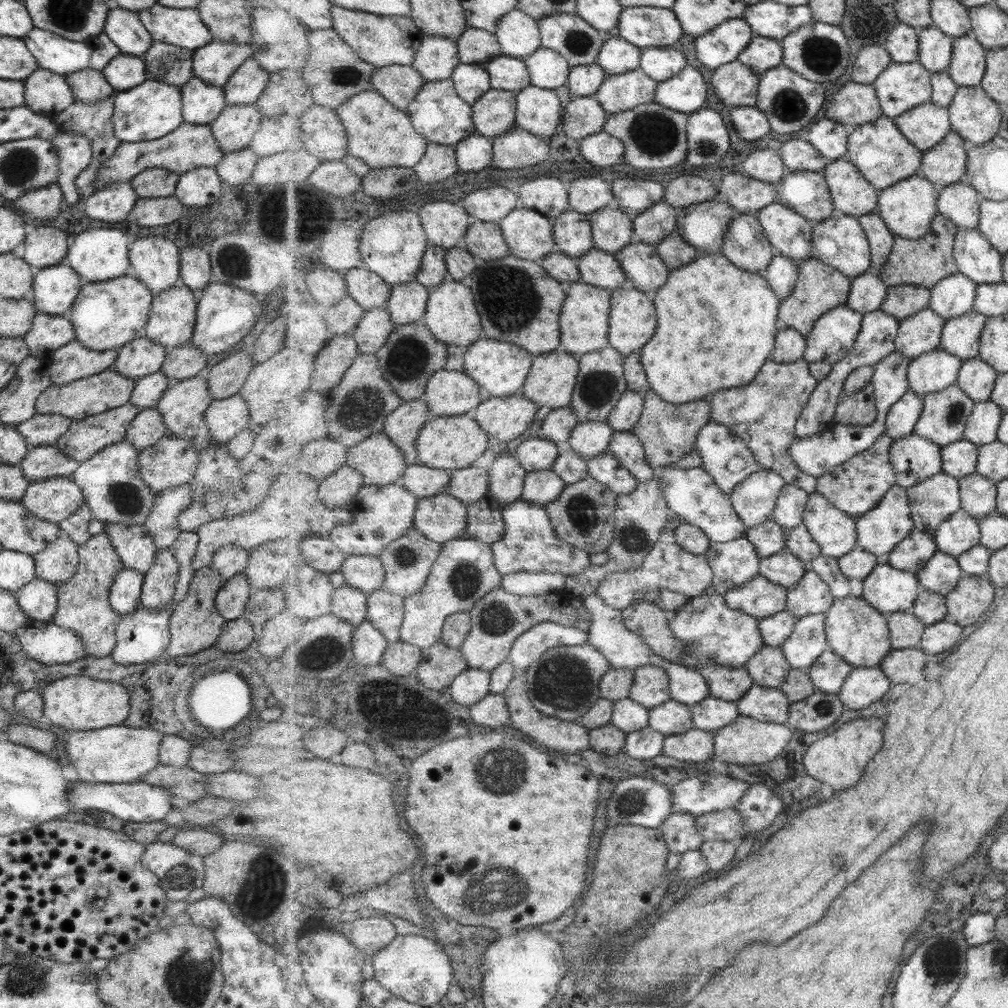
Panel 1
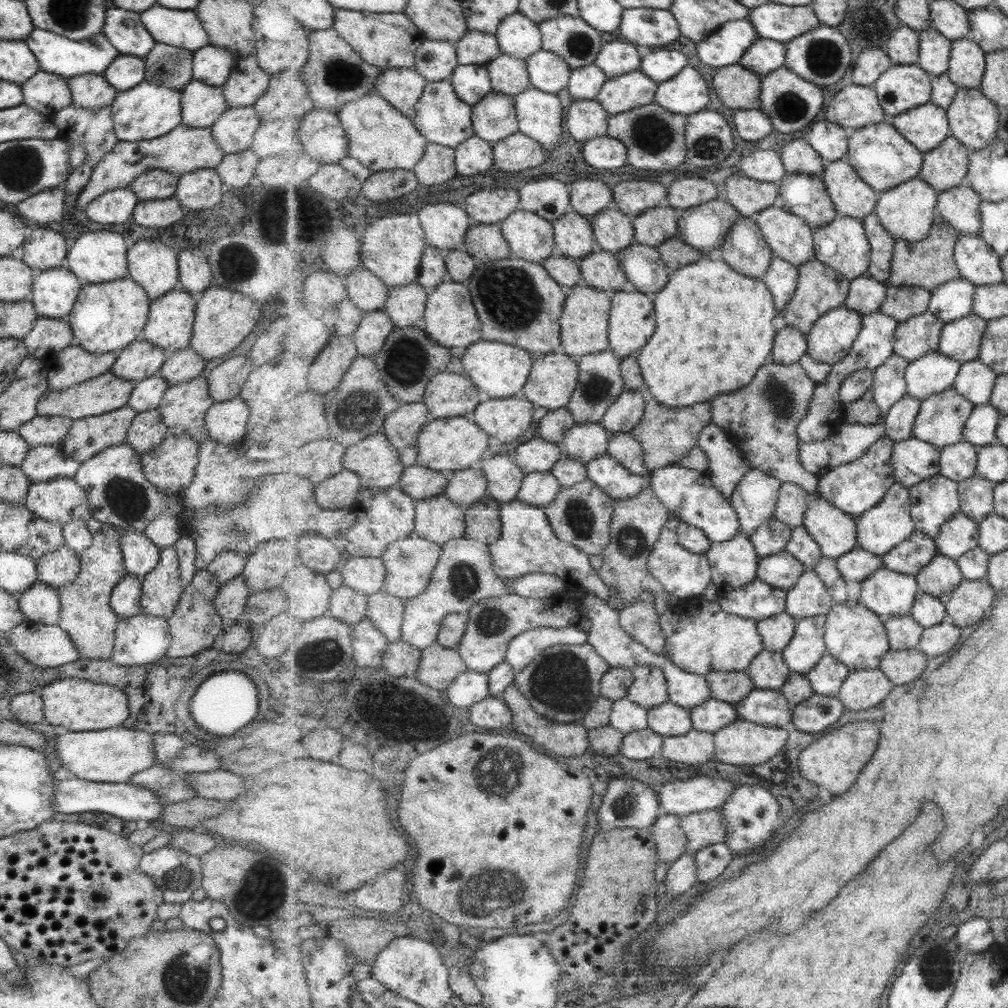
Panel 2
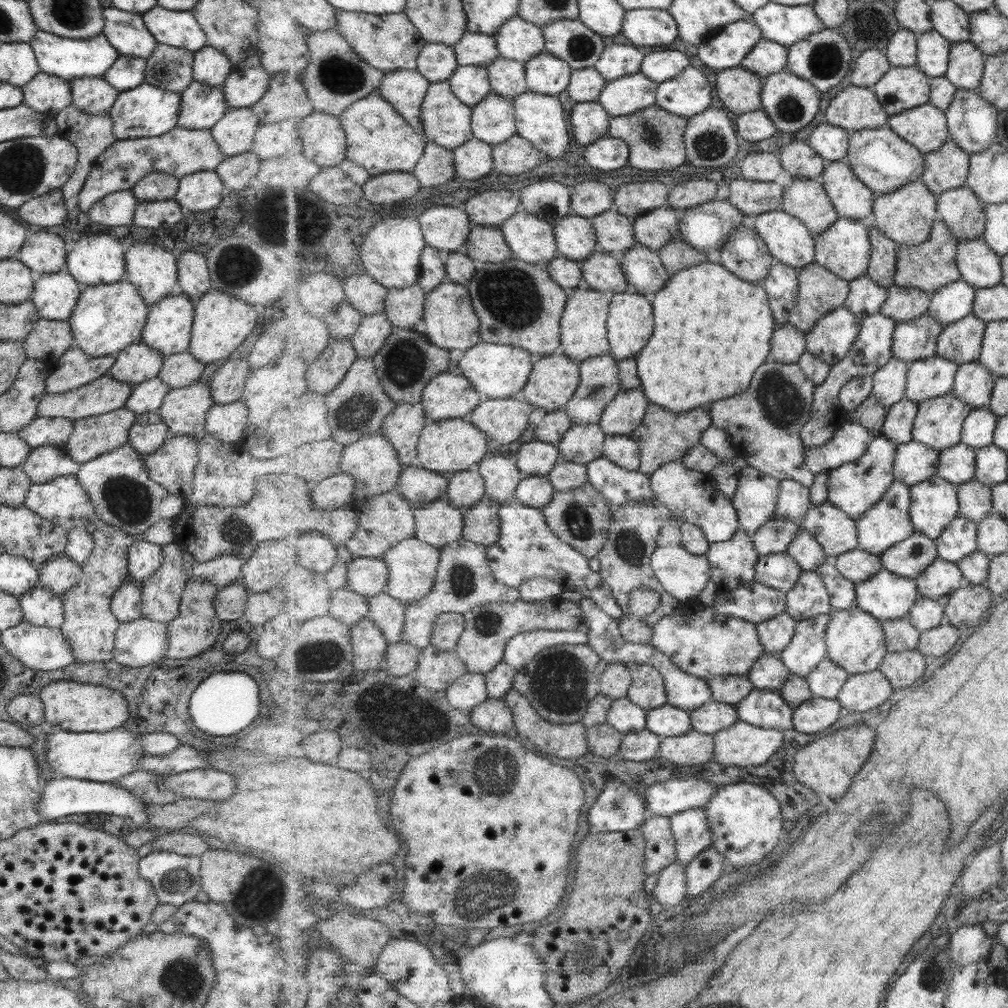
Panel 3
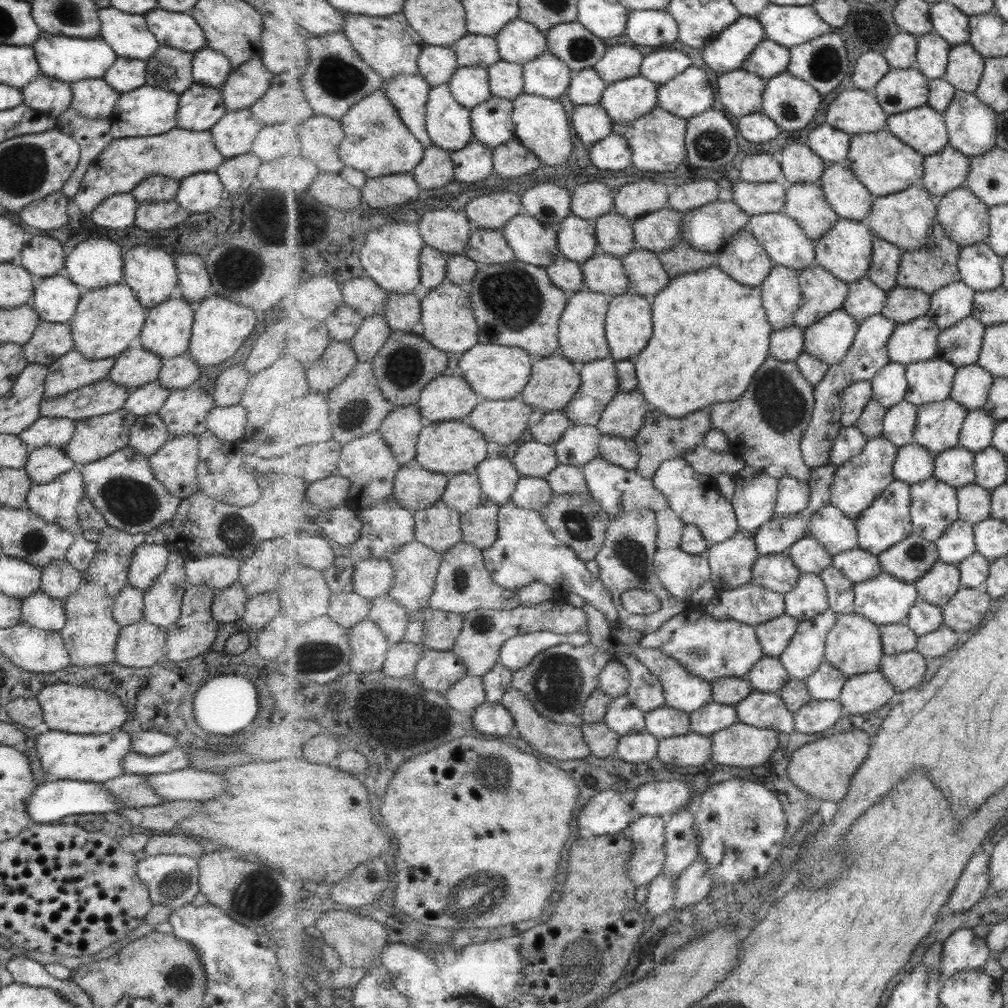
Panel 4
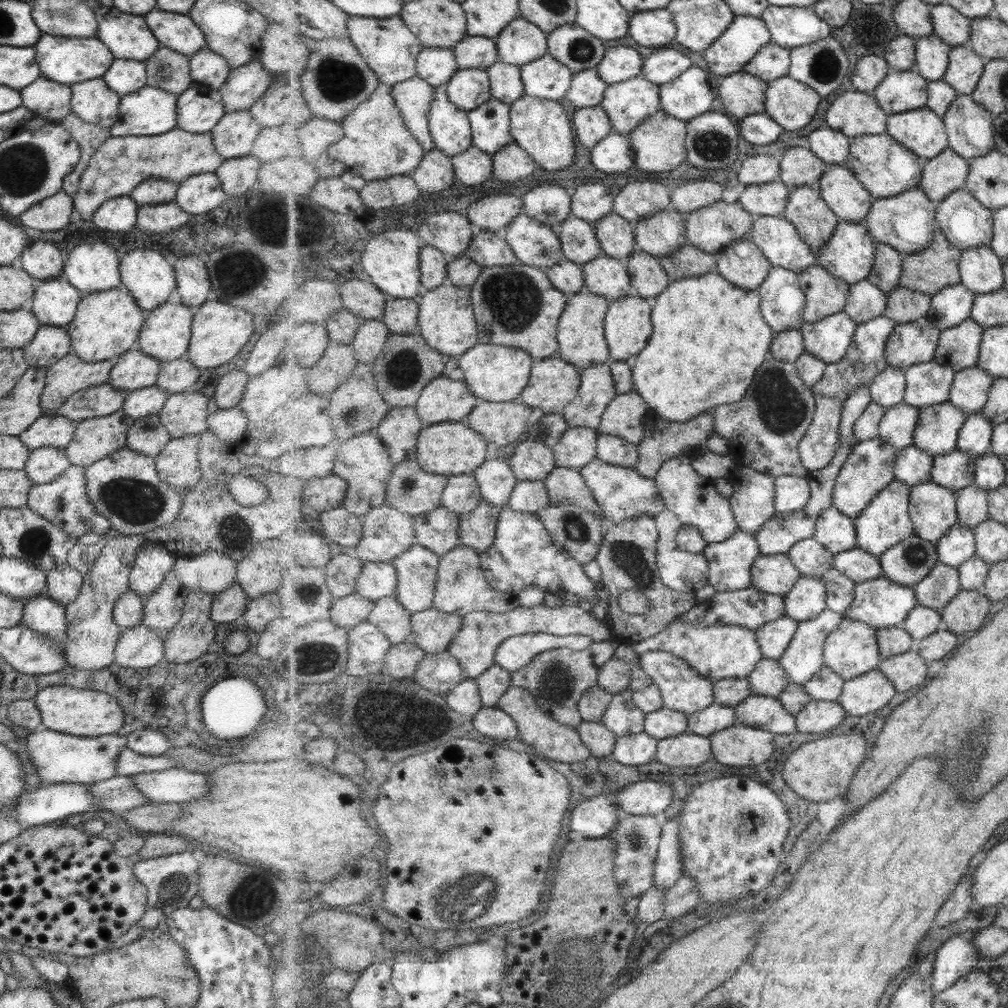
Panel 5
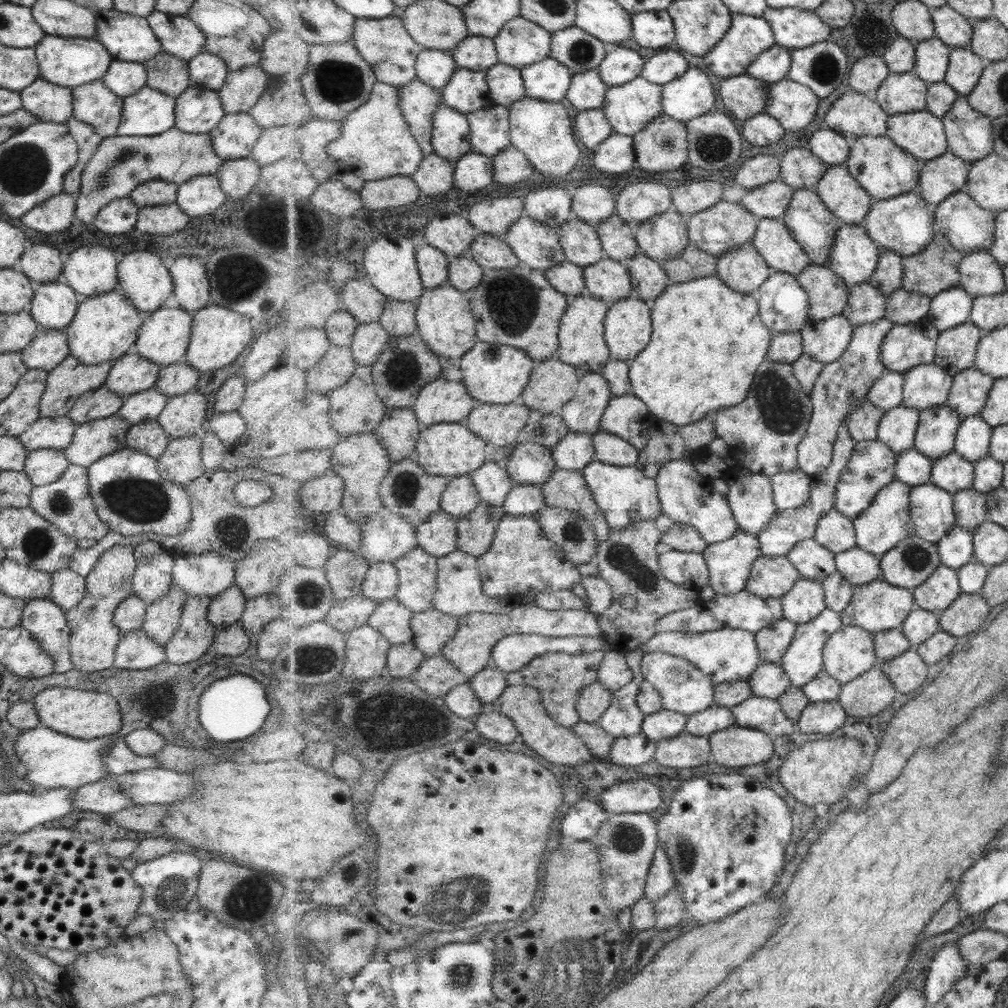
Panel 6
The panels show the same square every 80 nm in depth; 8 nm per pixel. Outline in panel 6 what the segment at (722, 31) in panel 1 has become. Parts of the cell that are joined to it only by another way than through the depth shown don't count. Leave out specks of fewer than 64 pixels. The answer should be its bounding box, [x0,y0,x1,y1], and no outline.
[703,13,776,79]

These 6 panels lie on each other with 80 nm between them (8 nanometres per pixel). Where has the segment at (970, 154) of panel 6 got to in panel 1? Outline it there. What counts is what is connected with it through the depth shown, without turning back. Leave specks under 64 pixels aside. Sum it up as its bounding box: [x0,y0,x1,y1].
[948,85,1004,146]

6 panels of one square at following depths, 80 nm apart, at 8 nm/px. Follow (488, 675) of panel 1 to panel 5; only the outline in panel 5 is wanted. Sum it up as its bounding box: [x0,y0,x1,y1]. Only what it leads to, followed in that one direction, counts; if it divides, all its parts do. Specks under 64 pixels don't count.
[445,677,484,719]

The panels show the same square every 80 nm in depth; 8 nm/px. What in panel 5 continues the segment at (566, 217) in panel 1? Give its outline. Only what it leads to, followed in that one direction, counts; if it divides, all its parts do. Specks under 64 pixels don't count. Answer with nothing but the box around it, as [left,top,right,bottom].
[559,214,603,266]

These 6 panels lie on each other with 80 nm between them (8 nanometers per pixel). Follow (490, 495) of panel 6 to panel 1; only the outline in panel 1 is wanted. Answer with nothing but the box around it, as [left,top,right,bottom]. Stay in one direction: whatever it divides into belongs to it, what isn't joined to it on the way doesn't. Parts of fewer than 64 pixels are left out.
[489,454,528,504]

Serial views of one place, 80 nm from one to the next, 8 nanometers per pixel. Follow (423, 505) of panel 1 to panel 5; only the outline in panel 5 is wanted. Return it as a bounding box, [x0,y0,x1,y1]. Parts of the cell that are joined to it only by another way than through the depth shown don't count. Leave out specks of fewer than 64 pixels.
[414,507,461,556]

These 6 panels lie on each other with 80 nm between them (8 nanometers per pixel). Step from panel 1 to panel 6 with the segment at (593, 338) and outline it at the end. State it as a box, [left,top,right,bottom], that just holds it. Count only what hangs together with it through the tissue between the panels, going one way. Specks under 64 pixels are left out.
[556,295,611,377]

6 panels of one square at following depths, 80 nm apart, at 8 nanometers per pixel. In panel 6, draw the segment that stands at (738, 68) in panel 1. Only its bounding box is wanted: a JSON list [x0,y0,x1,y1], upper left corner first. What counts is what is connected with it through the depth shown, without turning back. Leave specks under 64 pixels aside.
[719,73,773,122]

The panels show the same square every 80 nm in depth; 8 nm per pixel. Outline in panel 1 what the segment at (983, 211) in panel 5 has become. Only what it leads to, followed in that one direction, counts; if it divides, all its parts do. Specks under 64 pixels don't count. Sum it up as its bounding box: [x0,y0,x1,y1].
[938,181,981,228]

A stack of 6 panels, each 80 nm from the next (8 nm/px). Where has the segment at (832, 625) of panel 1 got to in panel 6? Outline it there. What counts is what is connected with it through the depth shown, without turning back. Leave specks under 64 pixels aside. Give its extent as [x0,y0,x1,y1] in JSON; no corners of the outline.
[824,625,880,685]

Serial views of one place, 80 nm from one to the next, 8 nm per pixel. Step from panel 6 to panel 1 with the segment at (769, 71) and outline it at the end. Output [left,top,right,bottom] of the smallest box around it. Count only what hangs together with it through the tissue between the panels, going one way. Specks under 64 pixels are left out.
[739,35,784,75]

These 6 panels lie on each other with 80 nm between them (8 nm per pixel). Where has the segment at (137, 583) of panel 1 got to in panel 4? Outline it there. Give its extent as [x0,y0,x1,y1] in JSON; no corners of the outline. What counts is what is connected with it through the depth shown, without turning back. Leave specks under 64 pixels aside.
[113,584,143,627]

